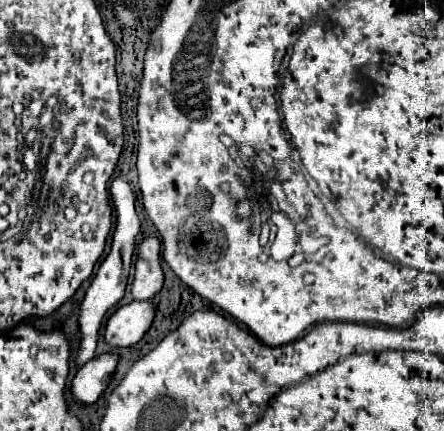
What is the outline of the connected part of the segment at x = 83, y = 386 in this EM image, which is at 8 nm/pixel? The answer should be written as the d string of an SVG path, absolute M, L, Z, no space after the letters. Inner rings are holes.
M105 353L97 359L91 359L85 367L77 371L71 381L71 395L79 405L89 407L99 399L99 395L109 385L109 379L117 367L117 359L119 357L113 353Z

